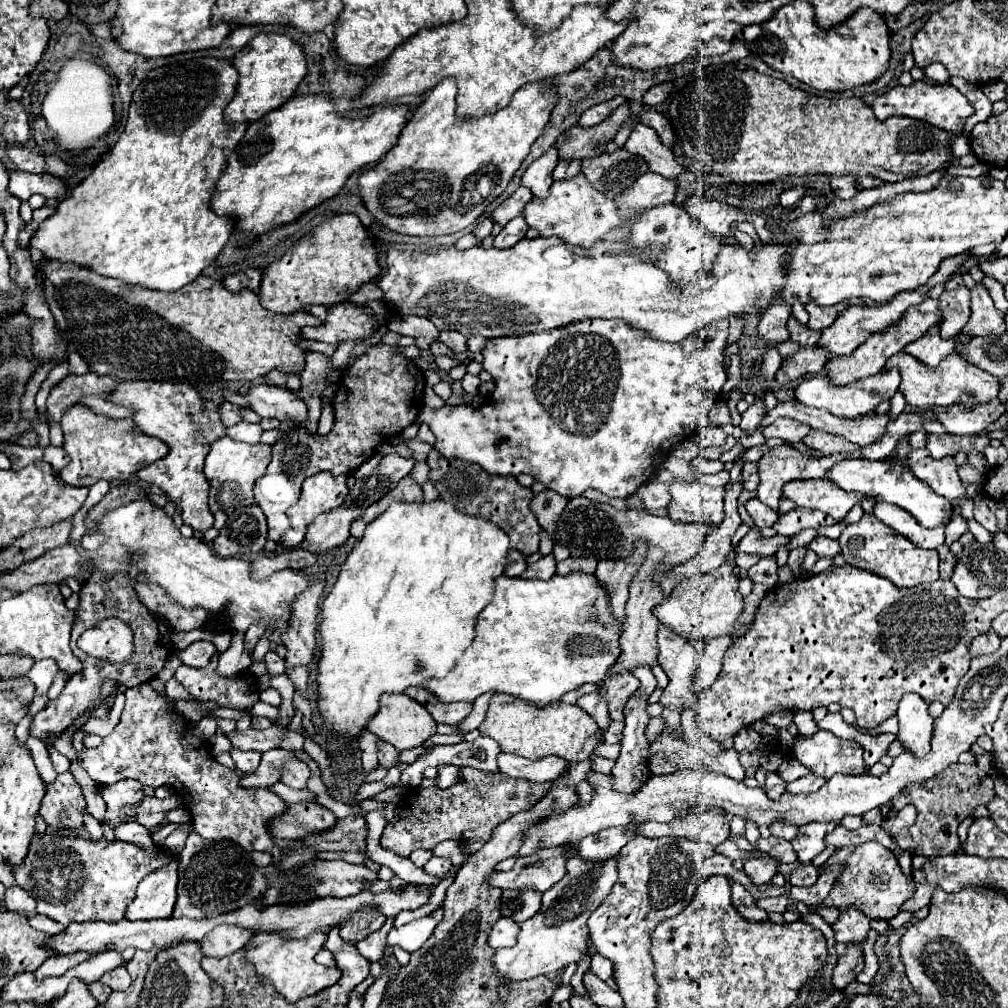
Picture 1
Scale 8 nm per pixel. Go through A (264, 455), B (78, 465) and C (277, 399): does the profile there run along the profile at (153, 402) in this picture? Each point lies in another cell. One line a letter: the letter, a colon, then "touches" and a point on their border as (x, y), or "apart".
A: touches (207, 477)
B: touches (154, 437)
C: apart

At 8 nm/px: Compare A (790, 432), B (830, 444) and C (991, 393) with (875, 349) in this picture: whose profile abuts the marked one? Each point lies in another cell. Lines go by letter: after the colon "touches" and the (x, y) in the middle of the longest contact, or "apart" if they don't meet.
A: apart
B: apart
C: touches (891, 357)

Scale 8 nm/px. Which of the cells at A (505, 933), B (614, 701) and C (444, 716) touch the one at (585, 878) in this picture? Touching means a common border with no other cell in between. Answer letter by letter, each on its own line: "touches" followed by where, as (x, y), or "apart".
A: touches (516, 940)
B: apart
C: apart

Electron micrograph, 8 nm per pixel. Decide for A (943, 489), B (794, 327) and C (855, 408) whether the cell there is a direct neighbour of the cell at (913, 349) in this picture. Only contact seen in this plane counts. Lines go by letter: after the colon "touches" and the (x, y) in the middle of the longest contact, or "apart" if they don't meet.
A: apart
B: apart
C: apart

